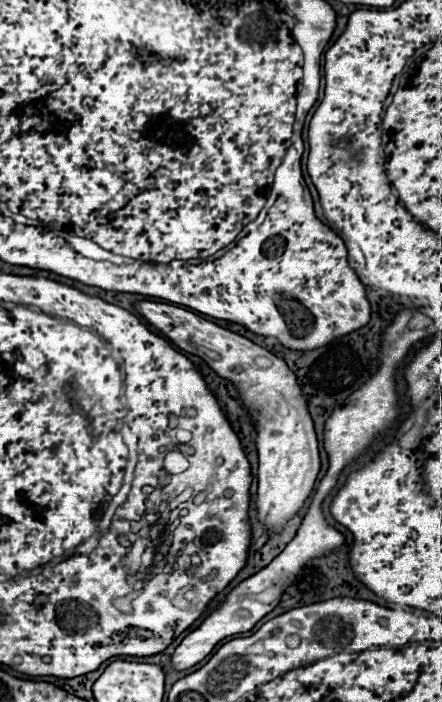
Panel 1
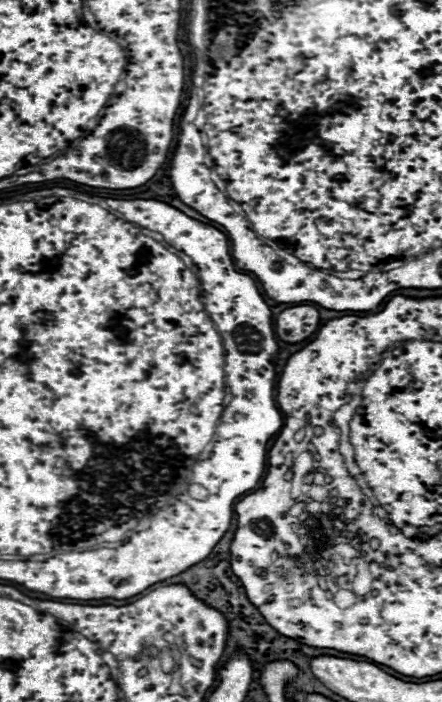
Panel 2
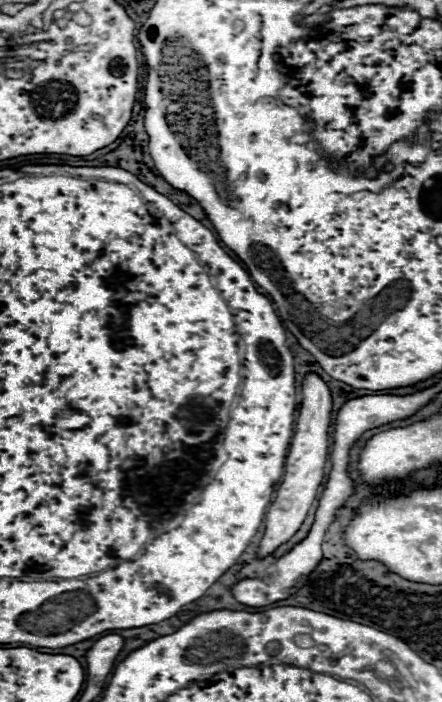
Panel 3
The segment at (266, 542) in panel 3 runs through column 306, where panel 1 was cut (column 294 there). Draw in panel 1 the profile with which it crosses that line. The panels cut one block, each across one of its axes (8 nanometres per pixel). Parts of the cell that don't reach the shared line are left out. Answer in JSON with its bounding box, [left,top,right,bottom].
[136,302,320,530]

